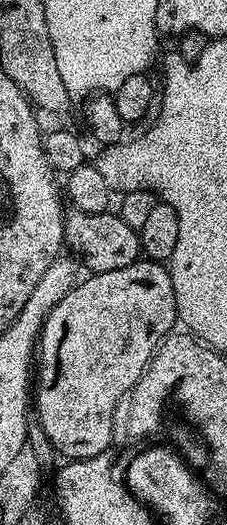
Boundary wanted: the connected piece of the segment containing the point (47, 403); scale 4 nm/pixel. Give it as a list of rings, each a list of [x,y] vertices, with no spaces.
[[[138,260],[127,264],[127,268],[85,277],[45,317],[35,349],[35,422],[46,433],[52,449],[57,454],[66,454],[64,457],[69,460],[98,458],[110,449],[113,413],[121,397],[123,402],[149,367],[153,351],[179,322],[175,288],[168,269],[160,262]]]

